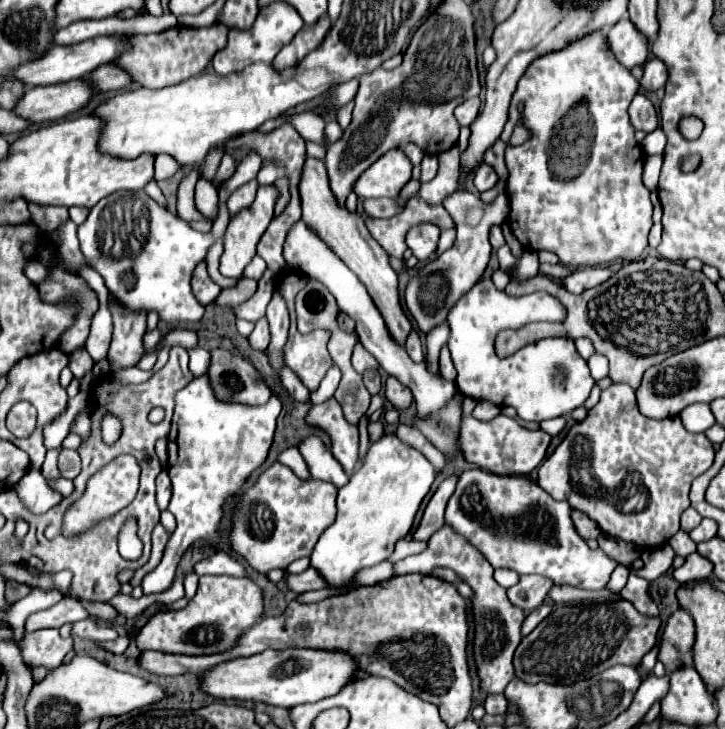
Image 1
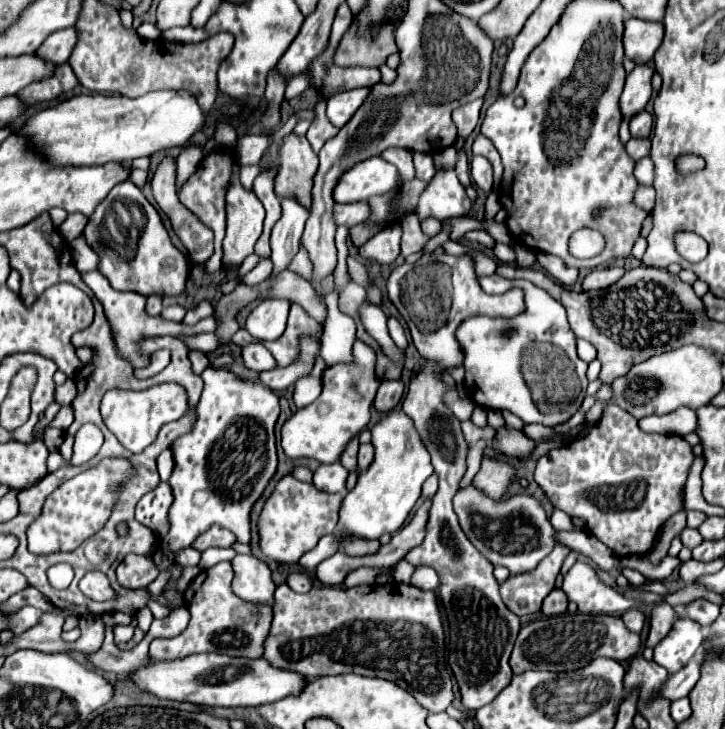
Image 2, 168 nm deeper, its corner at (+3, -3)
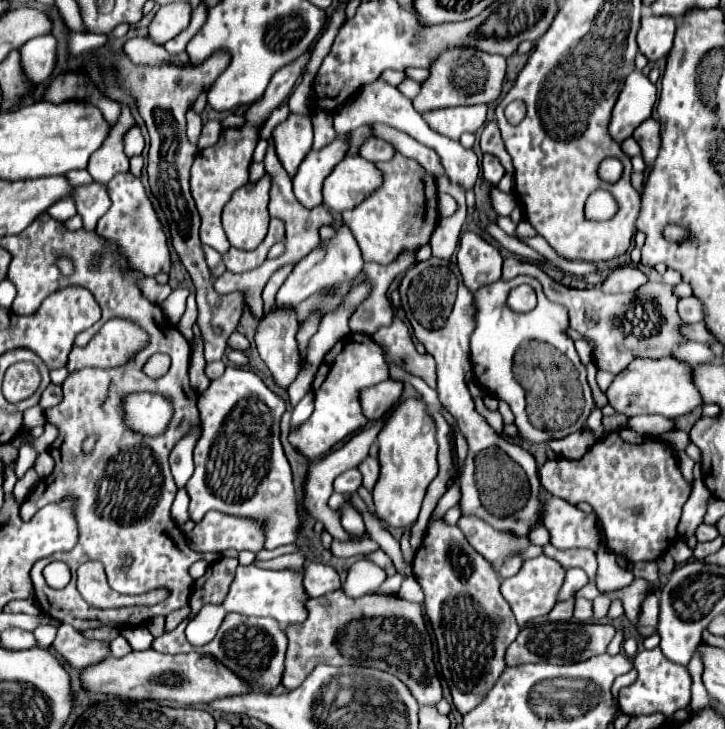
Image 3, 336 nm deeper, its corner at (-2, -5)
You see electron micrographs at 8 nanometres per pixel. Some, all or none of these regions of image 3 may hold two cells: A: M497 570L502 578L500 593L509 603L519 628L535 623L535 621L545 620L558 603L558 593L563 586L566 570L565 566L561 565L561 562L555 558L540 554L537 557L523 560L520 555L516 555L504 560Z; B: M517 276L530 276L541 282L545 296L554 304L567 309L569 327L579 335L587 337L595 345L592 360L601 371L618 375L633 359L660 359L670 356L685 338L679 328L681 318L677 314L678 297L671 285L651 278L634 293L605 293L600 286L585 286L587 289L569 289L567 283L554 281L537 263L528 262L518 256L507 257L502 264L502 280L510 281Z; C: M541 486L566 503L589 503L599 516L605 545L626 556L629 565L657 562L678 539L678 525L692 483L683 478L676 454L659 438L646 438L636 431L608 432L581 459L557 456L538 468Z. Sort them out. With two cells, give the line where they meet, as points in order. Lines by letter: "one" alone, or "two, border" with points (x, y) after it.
A: two, border (523, 560), (517, 572), (502, 579)
B: one
C: one

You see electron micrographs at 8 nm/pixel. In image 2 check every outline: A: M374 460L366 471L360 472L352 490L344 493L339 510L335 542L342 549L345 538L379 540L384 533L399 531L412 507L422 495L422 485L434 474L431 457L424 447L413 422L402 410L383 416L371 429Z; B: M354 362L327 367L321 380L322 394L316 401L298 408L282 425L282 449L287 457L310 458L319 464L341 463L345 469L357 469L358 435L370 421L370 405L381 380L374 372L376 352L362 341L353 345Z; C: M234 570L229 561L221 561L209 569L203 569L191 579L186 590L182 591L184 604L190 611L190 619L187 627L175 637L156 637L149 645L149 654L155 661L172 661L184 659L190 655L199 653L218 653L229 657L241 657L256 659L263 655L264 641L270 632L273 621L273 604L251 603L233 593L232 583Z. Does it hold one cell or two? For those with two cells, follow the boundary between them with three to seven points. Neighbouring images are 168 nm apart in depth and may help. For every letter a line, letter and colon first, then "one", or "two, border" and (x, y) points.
A: one
B: two, border (357, 436), (355, 435), (347, 443), (339, 456), (340, 461)
C: one

